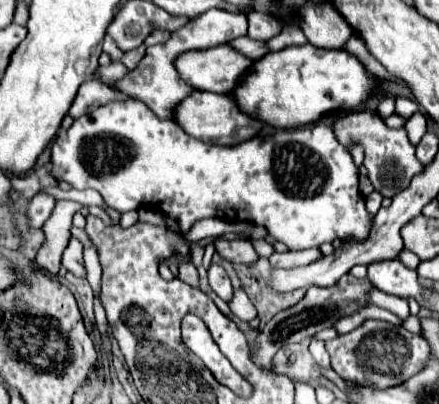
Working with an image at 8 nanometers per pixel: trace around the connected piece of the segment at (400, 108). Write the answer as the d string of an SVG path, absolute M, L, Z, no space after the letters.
M397 98L397 104L395 104L395 114L401 116L401 118L411 118L415 112L419 112L419 106L407 98Z

